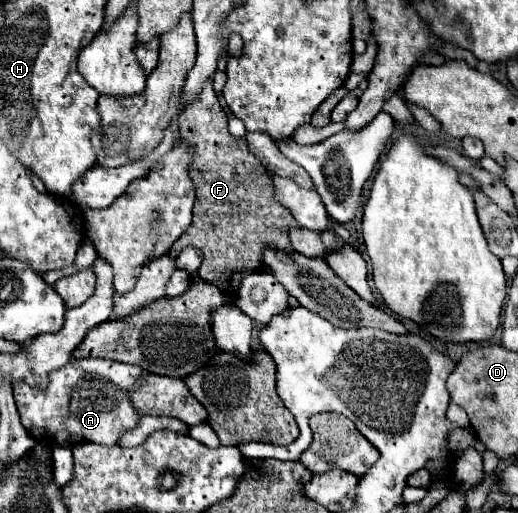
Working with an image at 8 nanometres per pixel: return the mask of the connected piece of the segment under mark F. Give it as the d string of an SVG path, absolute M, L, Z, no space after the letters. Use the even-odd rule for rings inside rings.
M205 85L201 97L179 115L179 137L193 153L189 177L197 187L197 197L193 221L185 235L175 241L169 255L175 259L185 247L201 249L203 263L197 275L233 297L243 277L261 271L263 249L269 245L269 239L287 239L285 233L299 225L289 209L275 199L271 175L261 161L249 153L247 141L227 131L227 117L217 101L213 85Z

